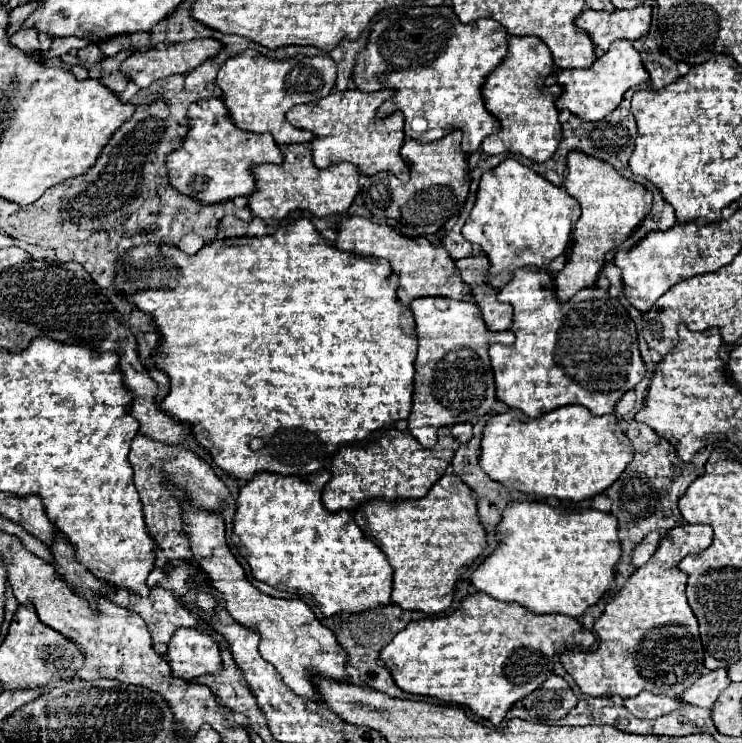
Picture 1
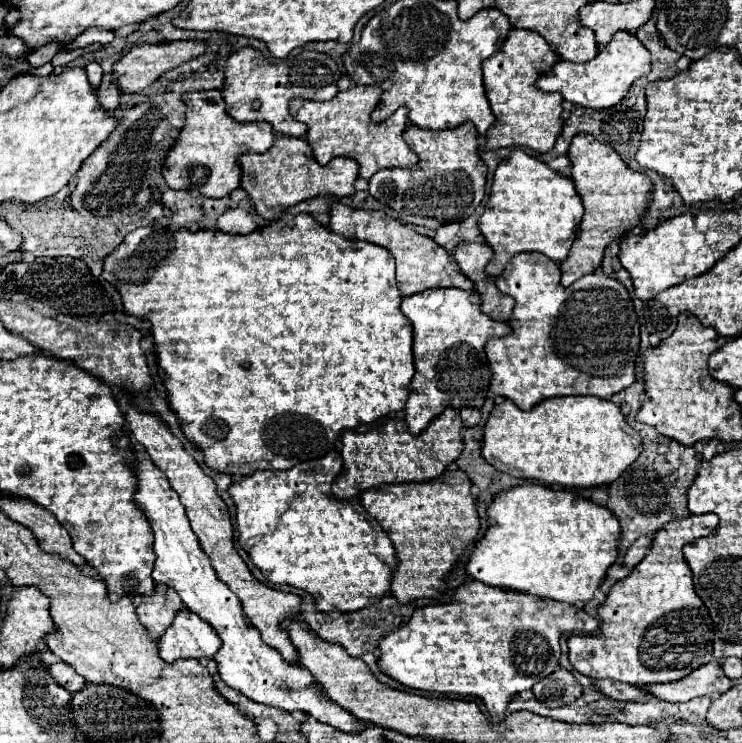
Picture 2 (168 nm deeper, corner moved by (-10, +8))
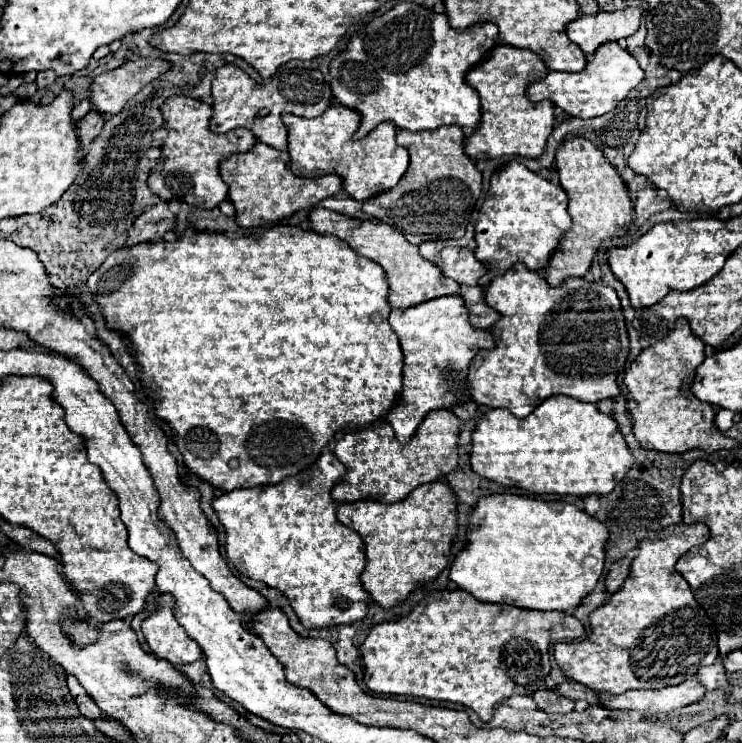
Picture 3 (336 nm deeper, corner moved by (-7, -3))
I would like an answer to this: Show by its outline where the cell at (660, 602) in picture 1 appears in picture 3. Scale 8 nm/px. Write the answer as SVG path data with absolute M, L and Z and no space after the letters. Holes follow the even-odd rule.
M705 523L673 525L639 543L631 573L623 587L605 605L589 615L589 639L558 642L555 659L559 669L593 691L625 693L631 689L663 689L697 675L699 667L717 659L717 633L707 613L695 601L689 583L675 571L677 559L709 539Z

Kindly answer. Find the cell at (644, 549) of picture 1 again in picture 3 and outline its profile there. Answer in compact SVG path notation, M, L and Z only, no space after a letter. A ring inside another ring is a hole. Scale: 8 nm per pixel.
M623 557L623 559L619 559L619 561L615 561L611 565L611 569L607 573L607 579L605 579L605 589L609 593L615 593L625 583L625 579L627 579L627 575L631 571L631 563L633 563L633 559Z

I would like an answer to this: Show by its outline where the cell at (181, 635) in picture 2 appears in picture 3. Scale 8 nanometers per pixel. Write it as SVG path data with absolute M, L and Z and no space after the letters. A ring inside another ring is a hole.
M161 595L155 611L141 625L143 635L149 643L149 649L155 657L171 661L175 667L195 663L203 659L201 647L179 625L173 609L173 599L169 595Z

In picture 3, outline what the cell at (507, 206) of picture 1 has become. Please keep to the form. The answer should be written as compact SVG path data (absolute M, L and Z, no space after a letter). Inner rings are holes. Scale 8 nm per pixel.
M511 161L503 169L495 171L475 225L475 255L487 267L487 273L479 279L481 287L485 289L495 275L517 261L523 261L533 271L545 269L571 227L567 203L569 199L563 187L553 185L517 161Z

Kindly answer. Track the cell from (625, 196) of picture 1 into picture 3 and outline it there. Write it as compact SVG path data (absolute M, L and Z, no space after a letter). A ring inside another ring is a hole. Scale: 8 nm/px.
M583 137L565 139L557 149L557 171L561 187L569 195L569 215L573 225L561 241L559 249L553 253L549 267L545 269L545 279L549 285L559 287L569 277L583 277L591 261L605 239L621 237L627 233L633 219L633 203L625 181L619 177L617 169L603 157L603 153Z

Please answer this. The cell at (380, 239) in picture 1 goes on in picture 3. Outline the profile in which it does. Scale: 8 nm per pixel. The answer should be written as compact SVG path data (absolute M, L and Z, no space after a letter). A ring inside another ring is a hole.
M315 207L309 213L309 221L311 221L313 231L317 231L321 235L335 235L337 239L345 241L353 251L373 259L375 263L379 263L385 269L387 281L389 281L391 307L405 309L405 307L413 307L413 305L419 305L419 303L429 301L429 299L459 293L459 285L453 279L445 277L437 265L423 259L419 255L417 247L411 245L395 227L389 227L385 223L373 223L373 221L345 217L345 215L339 215L335 211L329 211L323 207Z

